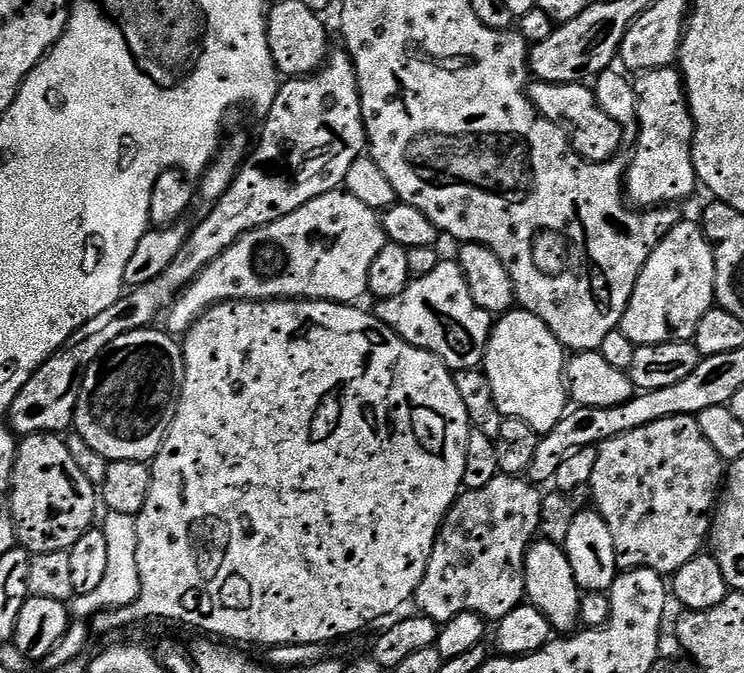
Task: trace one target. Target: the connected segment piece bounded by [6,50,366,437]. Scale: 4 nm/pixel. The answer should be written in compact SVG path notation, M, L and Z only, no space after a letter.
M329 51L327 60L315 72L307 76L288 78L281 83L270 110L263 117L264 129L260 132L260 141L257 144L255 141L254 151L245 159L226 194L219 196L209 207L212 209L205 214L204 221L189 231L182 250L178 250L177 256L174 257L174 262L170 262L170 266L166 266L166 270L162 270L162 274L158 274L154 282L146 282L146 286L131 289L130 294L121 295L120 300L114 302L114 306L102 310L98 318L90 318L90 322L74 330L74 334L70 334L64 347L59 348L50 359L44 361L44 365L34 373L30 382L26 382L22 390L18 390L6 417L6 423L13 432L21 437L67 433L76 419L76 399L80 393L83 374L105 352L110 342L114 342L114 338L122 338L122 334L139 328L153 327L157 323L156 319L159 316L161 319L162 313L171 308L172 301L184 291L187 284L194 282L194 278L198 278L198 274L206 270L206 266L210 266L210 262L214 262L218 254L230 250L230 246L234 246L234 242L238 242L242 234L266 226L270 222L278 222L278 218L294 214L294 210L306 206L306 202L327 192L335 192L343 185L350 166L354 166L358 157L365 155L366 137L356 71L347 51L339 51Z

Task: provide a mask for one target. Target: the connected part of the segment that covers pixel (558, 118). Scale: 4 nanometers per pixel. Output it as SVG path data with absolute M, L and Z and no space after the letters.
M536 80L529 83L528 100L545 116L550 122L554 122L566 134L566 138L572 143L572 148L584 160L589 160L592 164L605 164L607 160L617 159L620 147L626 144L623 127L610 118L606 111L602 110L596 102L596 95L587 83L578 84L547 84L545 80Z

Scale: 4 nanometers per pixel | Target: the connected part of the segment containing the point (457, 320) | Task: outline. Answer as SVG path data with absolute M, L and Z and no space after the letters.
M441 259L438 266L425 276L417 276L408 282L408 288L394 298L379 301L374 308L376 317L390 330L394 330L410 346L418 346L439 356L450 369L461 372L467 368L480 368L492 336L494 317L482 310L466 286L459 263L455 259Z

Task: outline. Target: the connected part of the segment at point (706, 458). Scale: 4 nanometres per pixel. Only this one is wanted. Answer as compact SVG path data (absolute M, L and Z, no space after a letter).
M671 416L650 426L630 430L605 440L602 445L602 476L604 492L592 496L595 511L610 526L610 538L614 538L616 567L649 568L661 574L676 572L690 558L701 555L710 540L714 509L726 479L726 461L706 442L702 426L695 416Z

